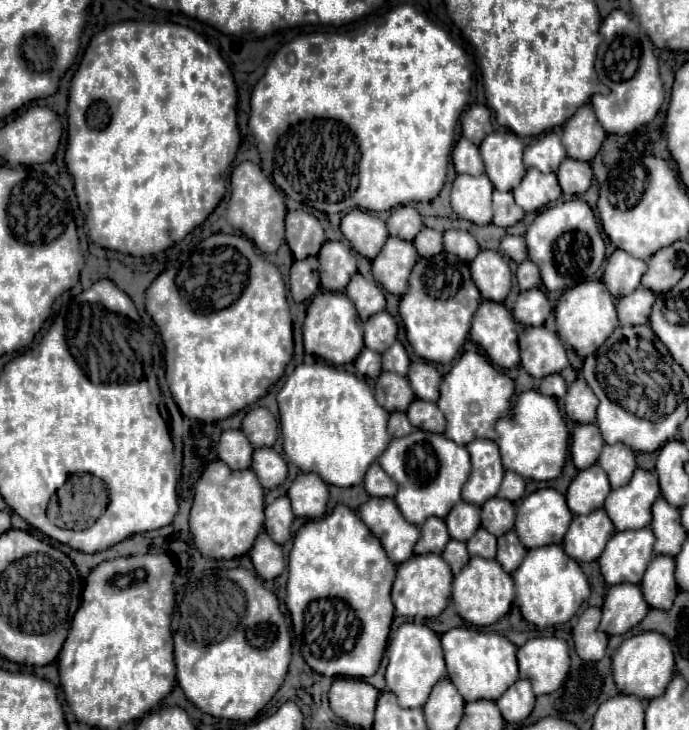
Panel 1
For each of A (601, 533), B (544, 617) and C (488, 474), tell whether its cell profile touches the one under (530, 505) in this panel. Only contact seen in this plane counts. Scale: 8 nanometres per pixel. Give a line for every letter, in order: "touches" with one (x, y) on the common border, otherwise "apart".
A: touches (567, 529)
B: touches (543, 546)
C: apart

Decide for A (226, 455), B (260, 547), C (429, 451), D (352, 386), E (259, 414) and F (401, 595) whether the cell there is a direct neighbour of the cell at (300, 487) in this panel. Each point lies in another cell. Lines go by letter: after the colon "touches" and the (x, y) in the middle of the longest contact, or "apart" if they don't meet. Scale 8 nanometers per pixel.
A: apart
B: apart
C: apart
D: touches (318, 475)
E: apart
F: apart

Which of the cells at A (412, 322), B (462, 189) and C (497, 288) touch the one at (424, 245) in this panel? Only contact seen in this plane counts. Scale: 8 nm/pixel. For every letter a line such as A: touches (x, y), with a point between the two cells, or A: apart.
A: touches (432, 256)
B: apart
C: apart

